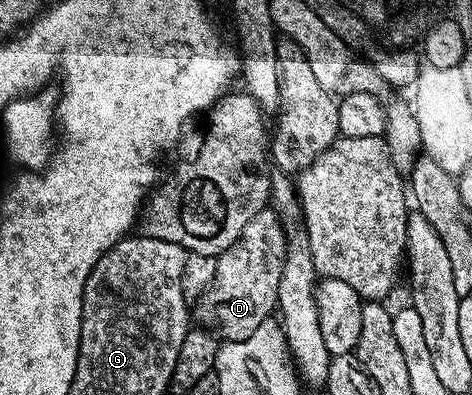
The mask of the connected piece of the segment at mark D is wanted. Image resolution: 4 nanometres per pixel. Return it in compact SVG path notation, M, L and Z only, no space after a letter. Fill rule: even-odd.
M273 208L261 209L253 219L248 219L248 227L240 231L236 243L219 253L216 263L216 279L204 291L204 295L192 306L192 317L199 326L213 331L223 342L243 341L260 327L260 323L271 320L278 303L280 291L280 275L284 271L284 259L286 258L287 230L282 230L282 221L277 217L279 214Z

